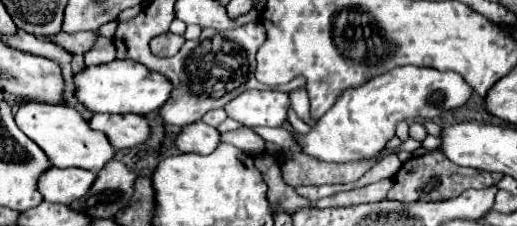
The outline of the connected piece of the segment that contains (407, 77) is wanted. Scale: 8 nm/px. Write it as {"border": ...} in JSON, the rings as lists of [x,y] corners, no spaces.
{"border":[[[405,65],[405,67],[395,67],[395,69],[391,69],[379,77],[373,77],[359,87],[351,87],[351,89],[343,91],[343,95],[339,95],[335,105],[319,119],[319,123],[315,123],[311,127],[309,133],[299,133],[289,121],[287,121],[287,127],[283,127],[283,129],[293,135],[295,143],[301,147],[301,151],[305,155],[315,157],[317,161],[353,163],[353,161],[375,157],[387,145],[387,141],[393,139],[395,125],[399,121],[419,119],[419,117],[421,119],[435,119],[447,109],[457,109],[457,107],[465,105],[469,95],[471,95],[471,87],[463,81],[461,75],[457,75],[453,71],[437,71],[437,69],[429,69],[429,67]]]}

